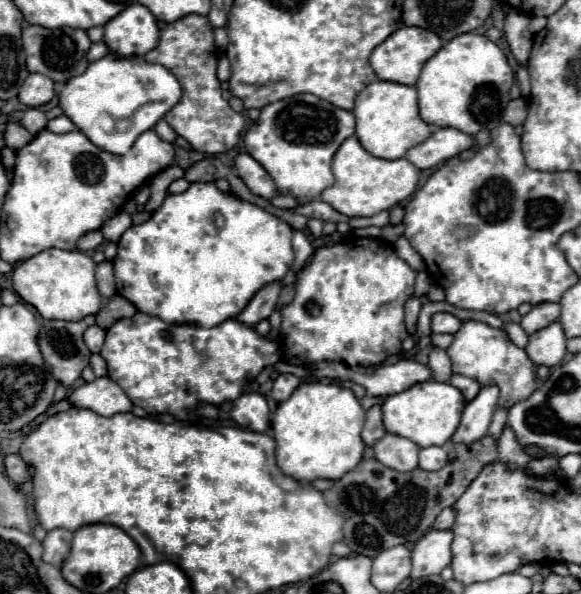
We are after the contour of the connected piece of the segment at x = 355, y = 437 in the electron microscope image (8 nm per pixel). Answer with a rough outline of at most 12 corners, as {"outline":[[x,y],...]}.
{"outline":[[300,384],[272,418],[278,468],[340,480],[362,460],[350,388]]}

